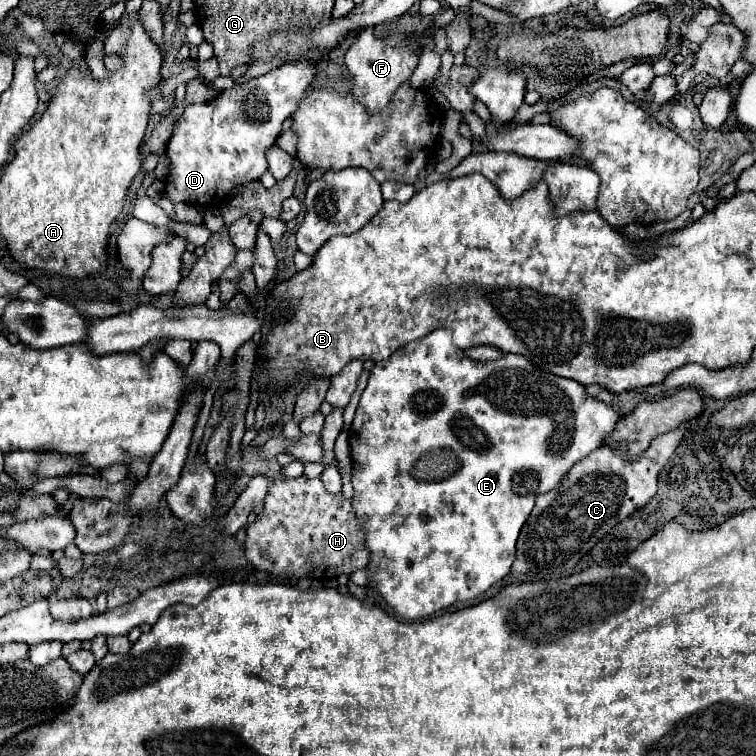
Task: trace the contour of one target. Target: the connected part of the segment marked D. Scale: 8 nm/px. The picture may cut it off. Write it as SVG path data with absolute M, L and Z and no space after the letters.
M283 64L265 76L223 90L209 102L187 106L167 144L171 160L165 178L167 198L195 206L221 206L231 188L259 180L267 170L265 150L275 144L283 122L293 114L313 78L311 64Z

